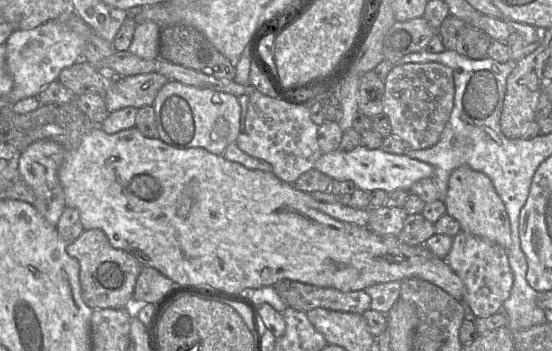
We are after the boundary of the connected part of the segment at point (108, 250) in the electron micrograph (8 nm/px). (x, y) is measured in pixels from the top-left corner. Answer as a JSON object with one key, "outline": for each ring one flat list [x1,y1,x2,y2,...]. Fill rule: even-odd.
{"outline":[[100,229,84,230,75,241,67,245,66,251,80,263,79,277,82,298,90,308,132,307,135,284,143,268,143,265,133,254,114,248,106,234]]}

